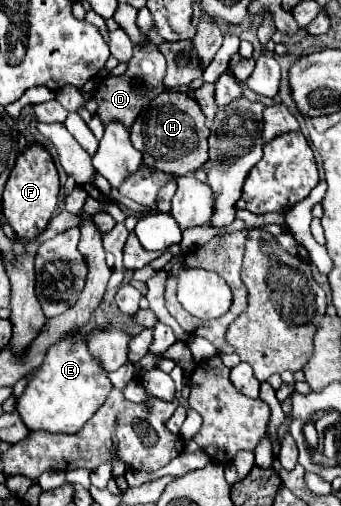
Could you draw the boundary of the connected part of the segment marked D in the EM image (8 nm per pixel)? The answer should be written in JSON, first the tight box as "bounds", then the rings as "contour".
{"bounds":[95,40,167,128],"contour":[[[149,40],[135,44],[133,58],[127,62],[125,74],[119,76],[119,78],[101,80],[97,90],[95,90],[95,100],[99,102],[97,114],[99,114],[101,122],[105,124],[105,122],[111,122],[111,120],[119,120],[129,128],[135,122],[141,108],[147,106],[157,94],[161,94],[165,90],[165,86],[163,86],[165,72],[167,72],[165,56],[157,50],[155,44],[149,44]]]}

